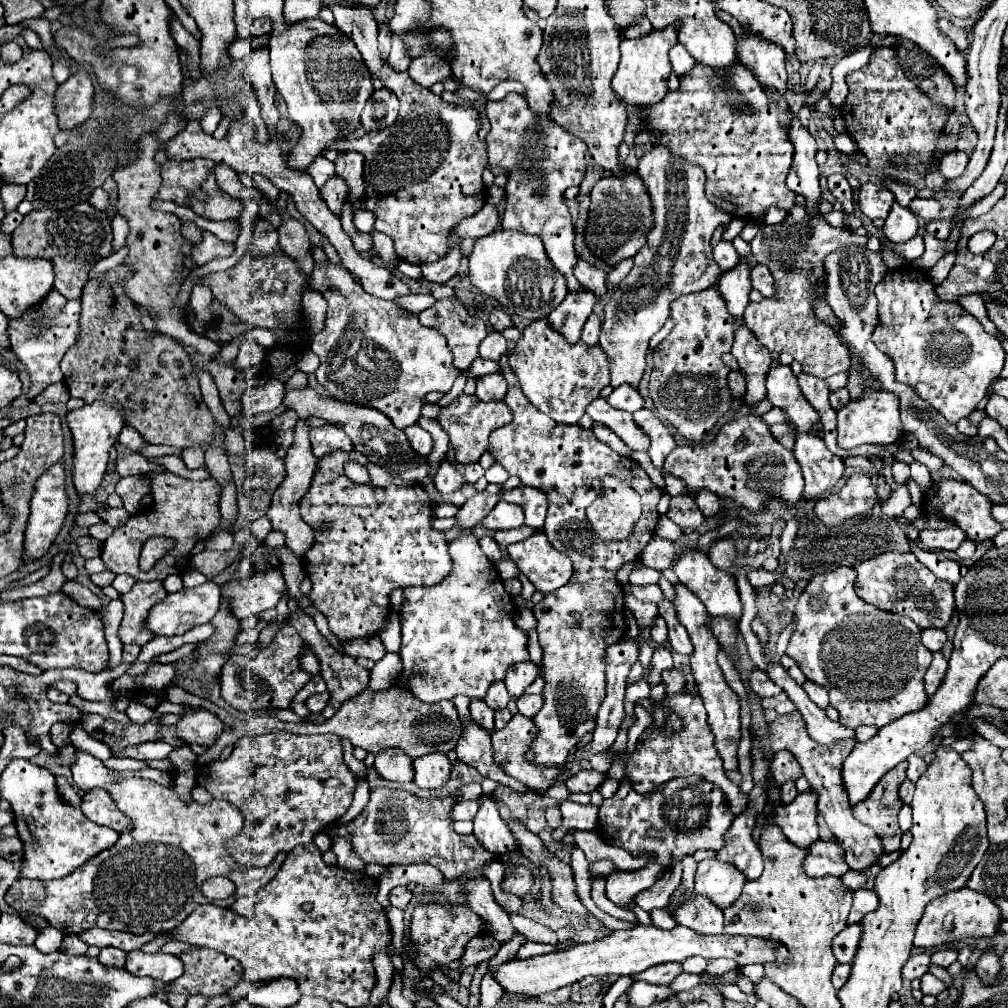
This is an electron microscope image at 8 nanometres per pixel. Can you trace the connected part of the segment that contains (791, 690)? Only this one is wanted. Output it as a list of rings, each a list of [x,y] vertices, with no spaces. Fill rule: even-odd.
[[[768,658],[768,676],[788,694],[788,698],[796,704],[798,712],[802,714],[804,722],[806,722],[806,730],[810,734],[812,740],[820,742],[820,744],[836,744],[840,740],[846,740],[846,738],[856,738],[854,730],[848,730],[844,728],[840,722],[830,722],[826,712],[822,708],[818,708],[810,698],[808,694],[804,692],[804,688],[800,688],[790,676],[788,672],[778,666],[778,664],[772,664],[772,660]]]

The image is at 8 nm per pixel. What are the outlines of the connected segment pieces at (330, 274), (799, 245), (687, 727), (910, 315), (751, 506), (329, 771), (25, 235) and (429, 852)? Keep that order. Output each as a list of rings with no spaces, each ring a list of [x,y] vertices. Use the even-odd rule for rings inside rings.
[[[330,264],[328,268],[316,266],[310,282],[328,302],[326,312],[326,324],[320,334],[314,336],[310,350],[314,350],[320,356],[320,368],[316,370],[318,382],[326,388],[330,396],[342,402],[354,402],[362,406],[370,406],[380,410],[384,416],[390,418],[390,422],[406,430],[408,426],[418,422],[420,408],[424,406],[424,396],[428,392],[440,390],[442,394],[448,392],[458,378],[458,368],[452,364],[450,348],[446,344],[446,338],[436,332],[434,328],[426,328],[420,324],[416,314],[410,314],[392,302],[378,300],[362,290],[362,286],[352,278],[350,272]]]
[[[790,210],[788,218],[774,226],[762,226],[752,240],[752,254],[760,264],[766,264],[774,274],[778,298],[768,298],[758,304],[748,304],[744,312],[746,326],[770,352],[788,352],[802,364],[804,372],[818,378],[828,378],[850,370],[846,346],[834,336],[832,328],[814,316],[812,290],[824,296],[824,256],[848,244],[867,244],[867,236],[856,236],[846,228],[832,228],[822,216],[808,220],[804,210]]]
[[[680,692],[678,696],[664,696],[660,702],[660,708],[664,710],[666,716],[670,716],[670,712],[674,712],[676,716],[682,718],[682,730],[676,732],[676,738],[668,732],[664,732],[664,724],[660,728],[656,728],[646,740],[638,742],[636,748],[632,750],[632,754],[626,760],[648,760],[648,764],[626,764],[626,778],[630,780],[632,788],[638,794],[648,794],[652,790],[656,790],[658,786],[666,784],[672,778],[680,778],[680,776],[700,776],[702,780],[712,782],[716,788],[720,788],[726,796],[728,808],[730,812],[734,812],[736,816],[742,814],[746,810],[746,804],[750,802],[748,794],[742,794],[740,788],[728,780],[724,768],[722,768],[722,758],[718,756],[716,748],[714,748],[714,734],[710,732],[710,726],[706,722],[706,710],[702,704],[700,696],[686,696],[686,692]]]
[[[916,266],[896,268],[886,274],[886,280],[882,280],[876,288],[878,298],[878,328],[872,332],[874,344],[892,358],[896,368],[896,380],[908,384],[918,392],[922,400],[926,400],[938,414],[946,418],[950,424],[958,424],[960,418],[970,416],[978,404],[986,398],[988,386],[1000,376],[1004,368],[1004,348],[1002,344],[990,336],[982,324],[968,314],[960,304],[956,302],[942,302],[930,278],[924,270]]]
[[[754,414],[726,422],[720,428],[720,432],[714,436],[714,440],[706,446],[676,446],[674,452],[670,452],[670,456],[664,460],[664,470],[670,472],[672,476],[684,480],[690,496],[696,496],[700,490],[710,490],[722,498],[730,498],[730,500],[738,502],[750,514],[764,514],[768,510],[766,502],[770,498],[782,498],[788,508],[794,508],[796,502],[800,500],[802,488],[804,488],[800,464],[796,462],[794,454],[790,450],[786,450],[780,442],[776,442],[774,436],[770,434],[768,426],[762,422],[762,418],[758,418]]]
[[[270,732],[260,736],[244,736],[236,742],[226,760],[214,760],[204,766],[194,764],[196,784],[206,788],[216,800],[224,800],[238,808],[244,816],[244,828],[238,836],[226,842],[230,856],[246,866],[266,866],[278,852],[290,852],[298,844],[310,844],[314,834],[346,814],[352,804],[356,778],[342,760],[342,740],[330,734],[302,736],[292,732]]]
[[[82,202],[74,208],[56,212],[56,210],[32,210],[28,216],[24,216],[22,224],[12,232],[12,244],[14,244],[14,252],[18,258],[46,258],[52,260],[54,266],[54,274],[56,274],[56,290],[68,298],[68,300],[76,300],[82,296],[82,288],[86,284],[86,276],[88,270],[102,258],[110,256],[112,252],[112,226],[108,222],[106,212],[96,210],[94,206],[90,206],[88,202]]]
[[[466,784],[456,796],[446,798],[416,798],[408,792],[372,792],[368,806],[346,826],[334,828],[332,836],[348,836],[354,852],[366,862],[380,866],[398,864],[432,864],[446,880],[458,880],[460,876],[478,870],[495,860],[496,856],[482,847],[473,834],[460,835],[452,830],[448,818],[452,806],[458,800],[478,800],[482,796],[480,784]]]

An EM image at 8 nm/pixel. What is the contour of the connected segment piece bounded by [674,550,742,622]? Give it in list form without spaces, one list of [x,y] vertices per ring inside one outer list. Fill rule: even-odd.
[[[696,550],[682,552],[680,560],[674,566],[674,572],[680,578],[680,582],[686,584],[686,588],[690,588],[690,592],[694,592],[702,600],[702,604],[706,604],[706,610],[710,612],[710,616],[722,616],[722,618],[730,618],[734,622],[740,622],[742,602],[740,602],[740,596],[738,596],[736,578],[714,568],[706,554],[696,552]]]

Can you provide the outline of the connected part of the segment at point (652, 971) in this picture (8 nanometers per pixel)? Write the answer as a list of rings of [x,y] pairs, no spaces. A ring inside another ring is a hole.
[[[658,964],[654,968],[648,968],[646,972],[640,972],[640,976],[634,976],[634,980],[646,980],[650,984],[670,984],[678,974],[682,972],[682,964]]]

